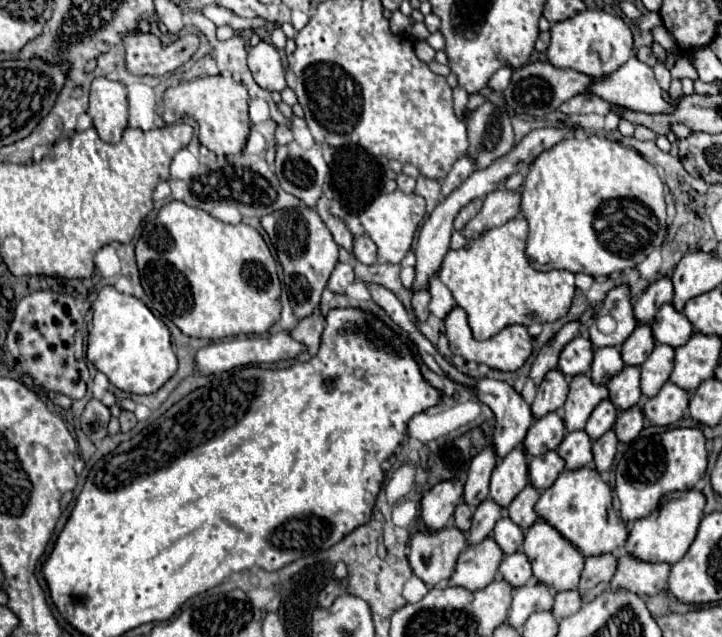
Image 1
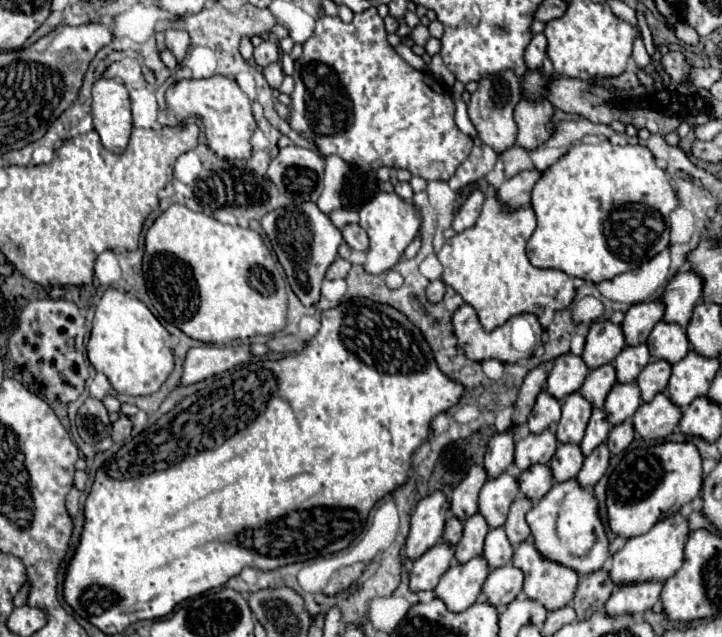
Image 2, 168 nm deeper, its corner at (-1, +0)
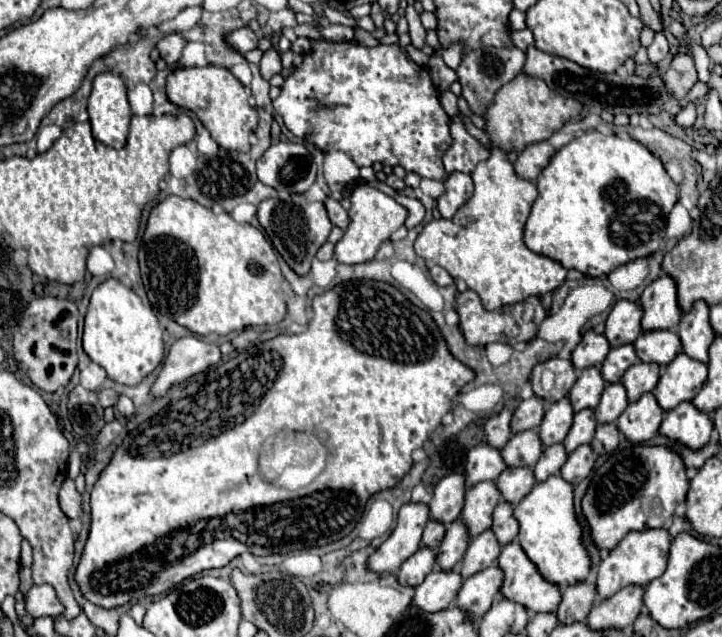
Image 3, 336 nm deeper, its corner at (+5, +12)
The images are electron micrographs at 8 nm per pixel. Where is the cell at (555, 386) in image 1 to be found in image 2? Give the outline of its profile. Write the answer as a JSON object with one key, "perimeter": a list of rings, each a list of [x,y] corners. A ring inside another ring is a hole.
{"perimeter":[[[540,392],[536,398],[536,404],[532,408],[532,414],[528,418],[528,428],[532,434],[540,434],[548,428],[554,428],[556,422],[560,420],[560,402],[548,392]]]}

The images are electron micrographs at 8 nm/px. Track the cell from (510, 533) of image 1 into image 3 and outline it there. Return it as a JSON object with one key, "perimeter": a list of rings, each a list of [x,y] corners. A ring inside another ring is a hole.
{"perimeter":[[[488,528],[486,532],[472,538],[472,542],[466,550],[460,574],[464,578],[468,578],[468,576],[492,566],[494,560],[498,558],[498,554],[500,554],[500,544],[498,544],[498,540],[494,540],[494,532],[490,532],[490,528]]]}

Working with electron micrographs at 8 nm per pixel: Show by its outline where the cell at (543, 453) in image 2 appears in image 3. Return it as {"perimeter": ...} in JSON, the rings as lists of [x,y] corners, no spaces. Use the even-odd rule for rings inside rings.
{"perimeter":[[[524,430],[514,434],[510,442],[502,448],[502,458],[512,468],[518,466],[534,468],[540,454],[542,454],[542,440],[538,440],[536,430]]]}

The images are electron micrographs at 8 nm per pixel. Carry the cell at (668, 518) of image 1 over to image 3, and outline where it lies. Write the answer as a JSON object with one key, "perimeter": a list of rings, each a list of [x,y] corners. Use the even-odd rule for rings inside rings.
{"perimeter":[[[646,528],[642,532],[628,532],[616,548],[602,558],[598,568],[598,582],[596,590],[600,598],[608,598],[616,594],[620,588],[630,584],[650,584],[654,578],[662,576],[668,564],[668,550],[670,550],[670,532],[666,528]]]}

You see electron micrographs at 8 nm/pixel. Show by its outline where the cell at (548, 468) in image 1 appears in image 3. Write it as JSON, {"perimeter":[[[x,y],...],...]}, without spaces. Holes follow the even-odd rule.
{"perimeter":[[[506,468],[496,480],[502,498],[510,504],[518,504],[534,488],[534,484],[536,480],[532,468]]]}

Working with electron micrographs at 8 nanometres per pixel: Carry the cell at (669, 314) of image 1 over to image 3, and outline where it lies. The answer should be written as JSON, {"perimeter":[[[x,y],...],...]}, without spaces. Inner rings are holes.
{"perimeter":[[[646,330],[636,338],[634,348],[642,362],[668,364],[682,350],[682,342],[672,330]]]}

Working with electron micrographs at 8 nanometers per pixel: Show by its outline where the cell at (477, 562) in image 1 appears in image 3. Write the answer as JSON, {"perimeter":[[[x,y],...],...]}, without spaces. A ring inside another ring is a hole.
{"perimeter":[[[438,568],[430,572],[420,586],[416,586],[412,602],[424,612],[438,612],[456,600],[458,588],[462,588],[462,576],[458,576],[458,570],[442,572]]]}

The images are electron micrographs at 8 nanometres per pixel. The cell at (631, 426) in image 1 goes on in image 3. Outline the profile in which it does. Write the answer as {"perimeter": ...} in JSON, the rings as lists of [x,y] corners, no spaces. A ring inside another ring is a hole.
{"perimeter":[[[614,422],[610,424],[598,424],[596,426],[596,436],[592,440],[592,448],[598,452],[598,454],[606,454],[606,452],[612,452],[616,446],[618,446],[618,426]]]}

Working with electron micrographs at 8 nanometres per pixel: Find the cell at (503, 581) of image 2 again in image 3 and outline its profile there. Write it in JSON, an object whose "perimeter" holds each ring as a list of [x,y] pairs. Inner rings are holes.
{"perimeter":[[[492,564],[490,568],[484,568],[482,572],[476,572],[464,580],[456,604],[470,610],[474,620],[480,620],[490,610],[498,588],[502,588],[502,570],[498,564]]]}

